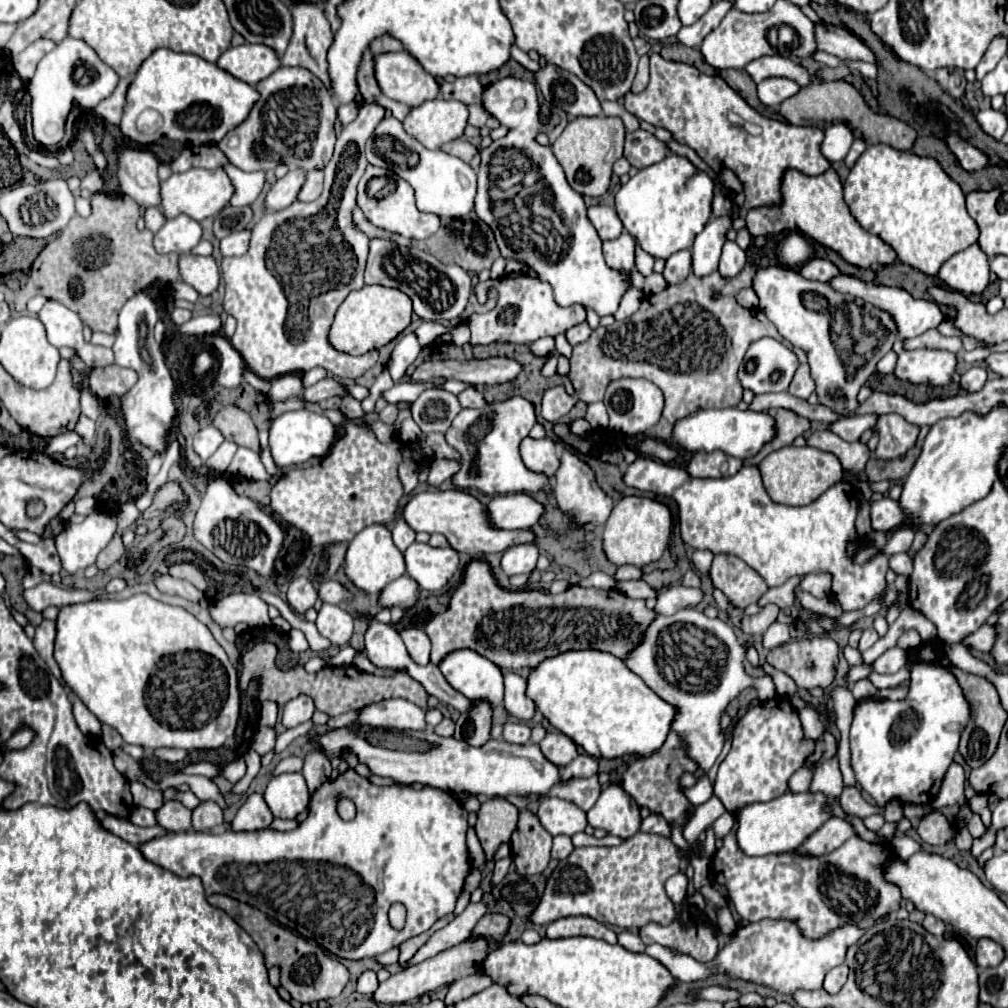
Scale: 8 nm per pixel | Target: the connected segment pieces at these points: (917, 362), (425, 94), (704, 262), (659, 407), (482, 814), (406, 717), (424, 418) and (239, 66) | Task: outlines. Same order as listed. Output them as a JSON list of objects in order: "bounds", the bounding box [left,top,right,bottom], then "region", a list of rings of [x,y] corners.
[{"bounds":[893,340,957,386],"region":[[[897,340],[893,350],[897,352],[897,368],[895,376],[901,380],[909,380],[911,384],[929,384],[929,386],[947,386],[953,380],[955,366],[957,366],[957,354],[947,350],[903,350],[903,342]]]},{"bounds":[375,50,439,108],"region":[[[405,50],[397,52],[397,54],[375,56],[375,76],[377,76],[377,82],[379,82],[379,86],[387,98],[403,102],[409,108],[417,108],[425,100],[433,100],[439,96],[439,84],[435,82],[435,78],[431,74],[427,74],[419,66],[419,62]]]},{"bounds":[691,216,731,276],"region":[[[721,216],[721,218],[711,218],[711,222],[703,228],[703,232],[697,234],[695,244],[691,248],[693,252],[691,270],[695,276],[707,276],[717,270],[721,246],[727,240],[725,234],[729,228],[731,228],[731,218]]]},{"bounds":[603,378,663,436],"region":[[[621,378],[611,382],[603,402],[609,412],[609,428],[625,436],[647,434],[659,422],[663,412],[663,392],[653,382],[643,378]]]},{"bounds":[475,798,519,860],"region":[[[489,798],[481,804],[475,830],[487,854],[487,860],[493,860],[499,844],[509,842],[517,826],[517,820],[519,820],[517,806],[513,806],[505,798]]]},{"bounds":[357,698,425,730],"region":[[[389,698],[359,708],[357,724],[387,730],[425,730],[425,712],[409,700]]]},{"bounds":[411,388,461,432],"region":[[[427,388],[411,404],[411,414],[415,424],[423,432],[445,432],[451,420],[459,414],[461,404],[455,394],[443,388]]]},{"bounds":[217,44,281,86],"region":[[[243,44],[225,50],[217,64],[235,78],[255,86],[257,82],[273,74],[281,66],[281,60],[277,52],[265,44]]]}]

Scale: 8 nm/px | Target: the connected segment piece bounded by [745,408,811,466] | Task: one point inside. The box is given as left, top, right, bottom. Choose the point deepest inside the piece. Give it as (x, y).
(789, 425)

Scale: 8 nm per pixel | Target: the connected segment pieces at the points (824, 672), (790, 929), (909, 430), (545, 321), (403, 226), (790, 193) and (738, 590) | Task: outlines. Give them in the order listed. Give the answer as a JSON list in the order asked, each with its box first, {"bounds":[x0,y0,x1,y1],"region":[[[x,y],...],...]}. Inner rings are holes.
[{"bounds":[767,636,839,688],"region":[[[811,636],[811,638],[803,638],[803,640],[793,640],[789,644],[777,646],[773,650],[769,650],[767,654],[767,662],[777,668],[783,670],[787,676],[791,676],[795,680],[795,684],[799,688],[829,688],[833,678],[835,678],[835,664],[837,664],[837,652],[839,646],[835,644],[835,640],[831,638],[819,638],[819,636]]]},{"bounds":[645,920,863,994],"region":[[[761,920],[755,924],[747,924],[737,928],[737,932],[731,936],[729,944],[719,950],[713,962],[701,964],[693,960],[691,956],[677,954],[665,946],[651,944],[647,946],[645,954],[659,960],[671,976],[675,976],[681,982],[695,982],[707,978],[711,972],[727,972],[733,978],[741,978],[743,982],[763,984],[777,992],[791,994],[795,990],[821,990],[825,974],[845,962],[847,948],[855,944],[863,936],[863,930],[857,926],[843,926],[827,934],[819,940],[807,940],[801,936],[799,928],[793,922],[787,920]]]},{"bounds":[875,414,919,460],"region":[[[895,414],[879,416],[875,430],[879,432],[875,456],[883,458],[883,460],[903,456],[909,448],[915,446],[917,436],[919,436],[919,426],[903,420],[903,416],[895,416]]]},{"bounds":[469,276,585,344],"region":[[[503,276],[497,280],[479,282],[475,286],[475,294],[479,302],[487,300],[487,290],[497,288],[499,300],[497,306],[485,314],[471,314],[469,328],[471,328],[471,344],[491,344],[491,342],[515,342],[515,344],[531,344],[543,336],[557,336],[567,332],[571,326],[581,324],[585,320],[585,308],[579,304],[561,308],[553,298],[551,284],[523,276]]]},{"bounds":[357,166,439,240],"region":[[[367,166],[365,170],[365,176],[361,178],[359,182],[359,196],[357,196],[357,206],[363,210],[363,214],[369,218],[371,224],[383,228],[383,230],[389,230],[389,232],[399,232],[401,236],[407,236],[411,240],[425,240],[429,236],[433,236],[439,228],[439,216],[435,214],[425,214],[425,212],[419,212],[417,206],[415,206],[415,196],[413,196],[413,188],[399,176],[395,176],[393,172],[389,170],[383,170],[383,168],[377,168],[377,166]],[[375,176],[381,176],[381,178],[387,178],[387,186],[383,188],[383,194],[381,198],[371,198],[367,196],[367,184],[371,178]]]},{"bounds":[745,168,897,268],"region":[[[833,168],[819,176],[807,176],[799,170],[785,170],[781,180],[781,202],[771,206],[751,208],[745,216],[747,228],[751,236],[767,236],[781,232],[801,232],[807,238],[839,252],[849,264],[869,268],[877,264],[891,264],[897,260],[895,250],[885,244],[879,236],[869,234],[859,222],[853,218],[849,206],[843,200],[843,186]]]},{"bounds":[711,554,769,610],"region":[[[729,554],[715,556],[711,580],[713,586],[717,586],[727,596],[727,600],[741,610],[745,610],[749,604],[755,604],[769,590],[765,580],[751,566]]]}]

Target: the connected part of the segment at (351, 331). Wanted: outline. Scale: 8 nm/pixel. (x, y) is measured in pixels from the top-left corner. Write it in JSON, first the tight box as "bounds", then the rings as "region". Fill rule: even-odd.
{"bounds":[329,286,411,356],"region":[[[363,286],[361,290],[351,292],[339,306],[329,332],[329,342],[337,350],[353,356],[365,354],[369,350],[379,350],[411,324],[411,314],[411,298],[405,292],[385,286]]]}

